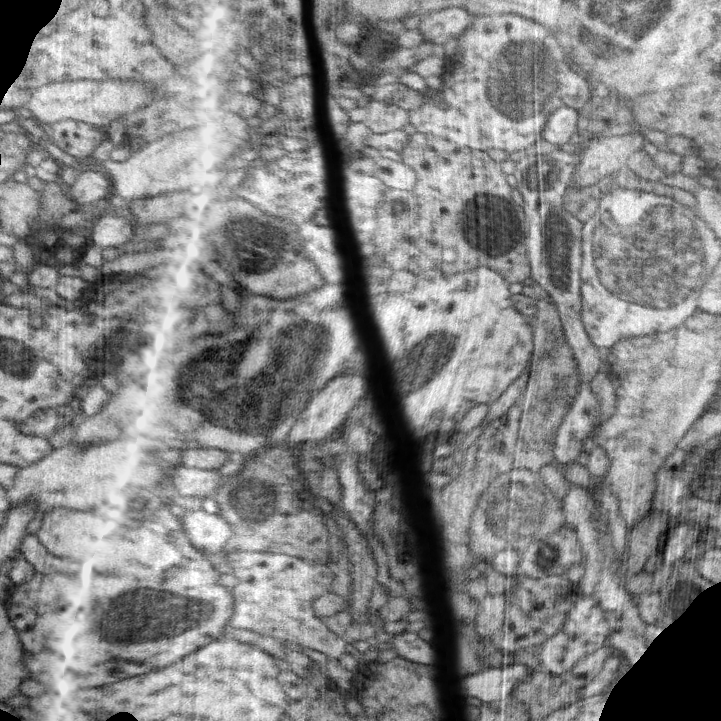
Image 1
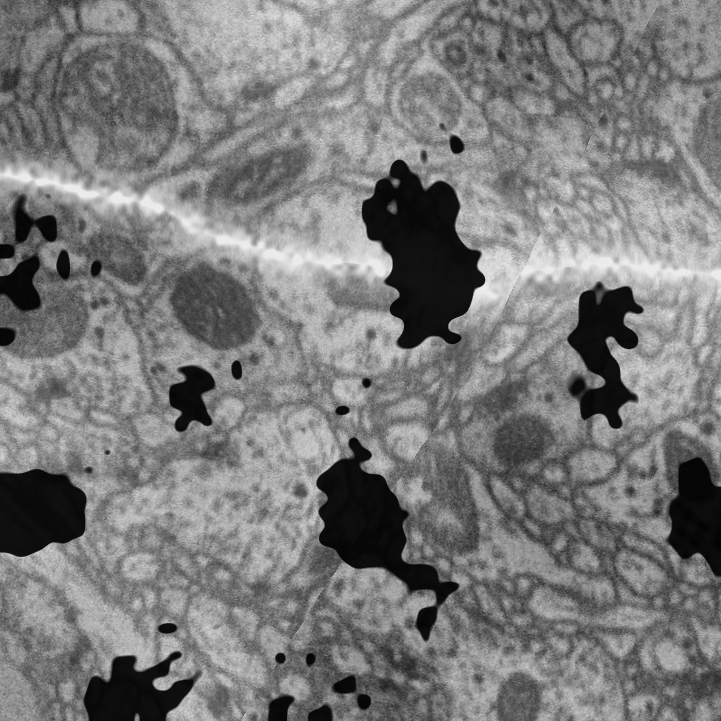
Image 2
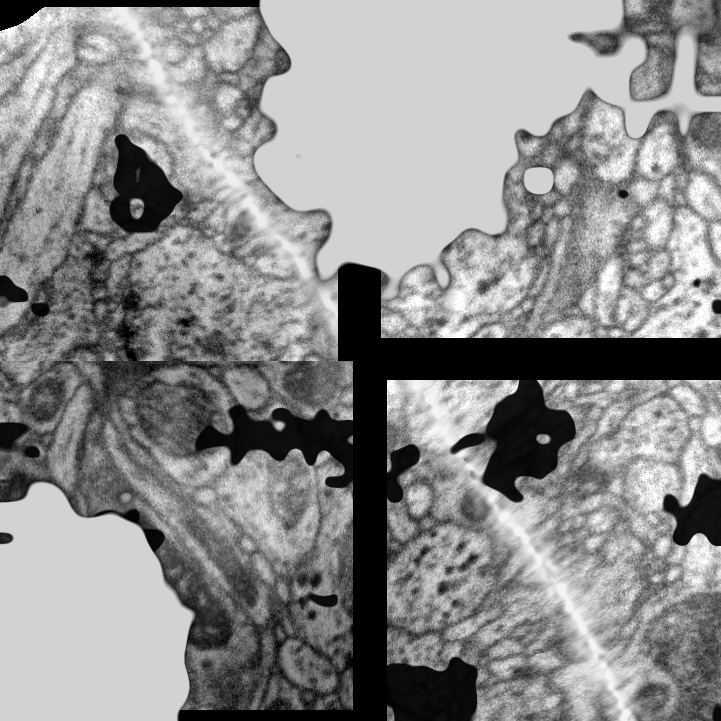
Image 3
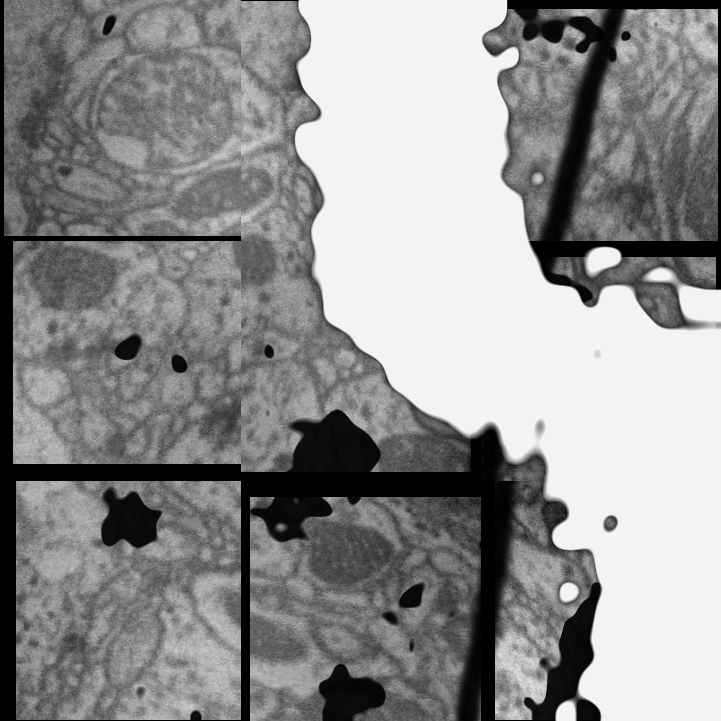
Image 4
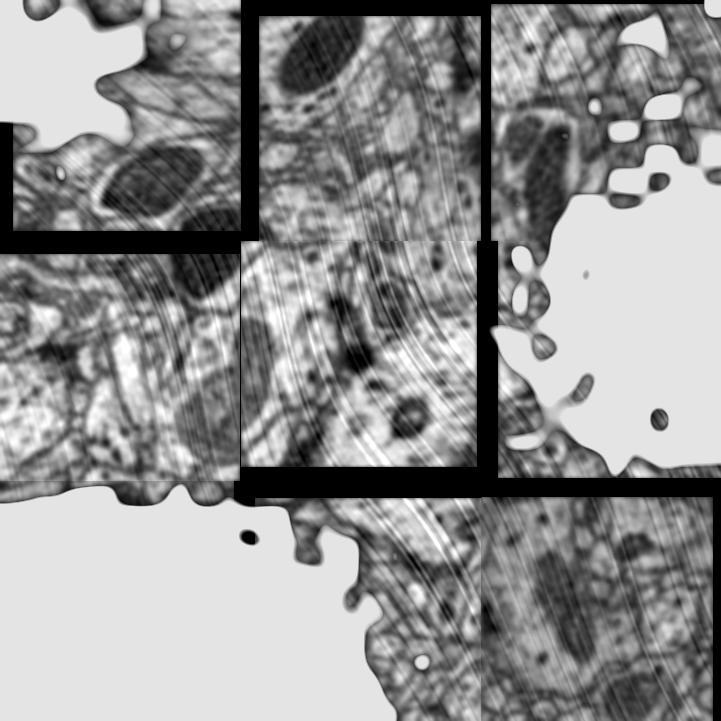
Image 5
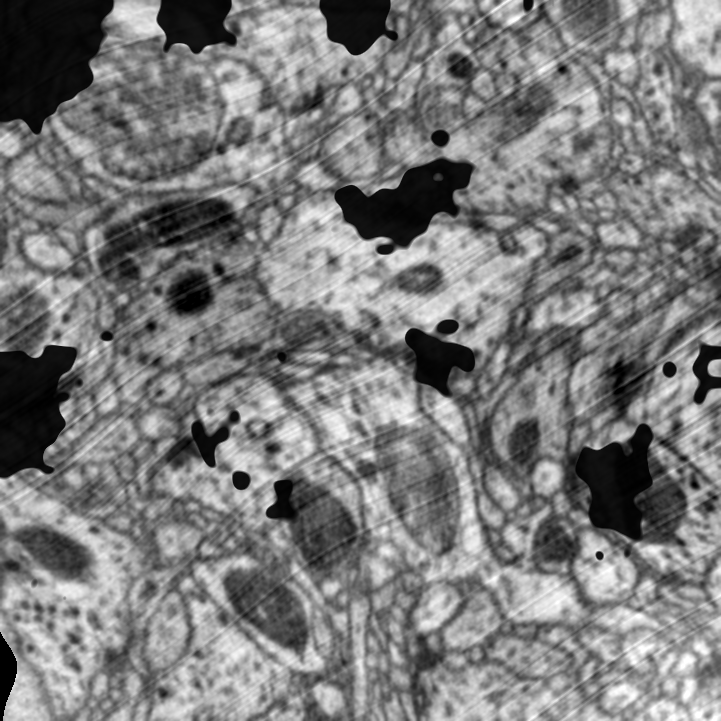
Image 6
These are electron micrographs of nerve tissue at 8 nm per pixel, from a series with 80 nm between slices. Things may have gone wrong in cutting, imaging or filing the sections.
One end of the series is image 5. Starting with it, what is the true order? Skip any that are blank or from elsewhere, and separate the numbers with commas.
5, 6, 4, 1, 2, 3

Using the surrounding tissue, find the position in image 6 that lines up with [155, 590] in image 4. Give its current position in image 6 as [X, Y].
[171, 591]

